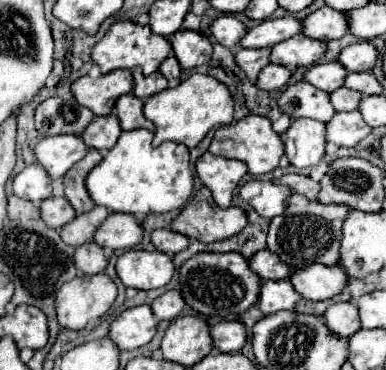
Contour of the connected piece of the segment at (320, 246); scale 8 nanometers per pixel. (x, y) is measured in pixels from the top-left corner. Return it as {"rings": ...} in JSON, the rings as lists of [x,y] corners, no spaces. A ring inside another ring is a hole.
{"rings":[[[291,194],[287,200],[287,210],[281,216],[275,216],[269,224],[267,248],[275,252],[289,268],[303,268],[305,264],[325,264],[333,266],[339,260],[339,244],[341,244],[341,224],[345,222],[349,208],[343,204],[325,206],[319,202],[311,202],[305,196]]]}

